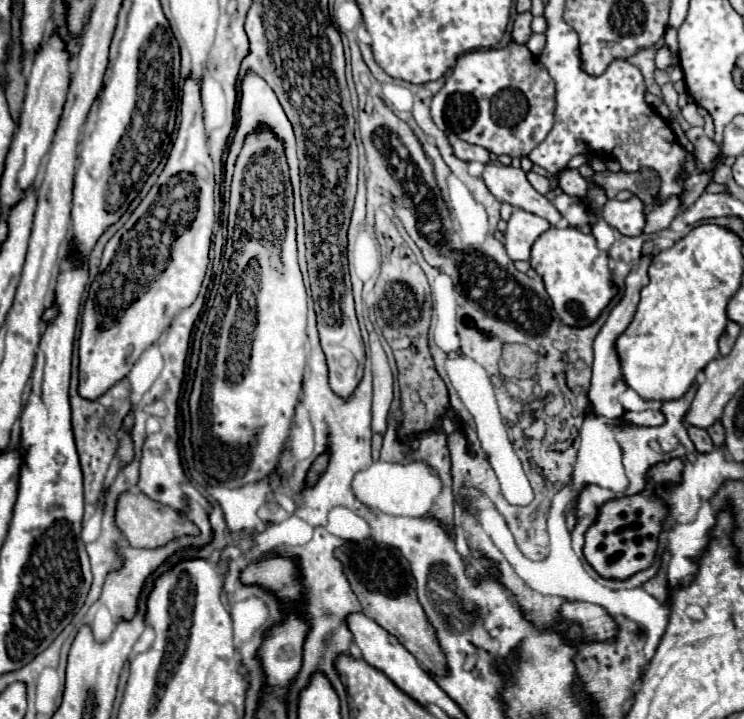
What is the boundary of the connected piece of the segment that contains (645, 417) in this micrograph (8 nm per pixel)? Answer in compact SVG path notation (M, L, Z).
M642 410L642 412L624 412L624 424L628 426L660 426L664 424L664 416L660 410Z

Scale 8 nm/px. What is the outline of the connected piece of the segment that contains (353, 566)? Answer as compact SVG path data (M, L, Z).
M362 540L346 542L344 546L340 546L336 550L336 558L340 558L340 562L344 564L344 572L364 608L364 614L384 630L394 634L398 642L414 654L414 658L426 672L430 672L432 676L448 676L444 650L436 640L436 630L432 628L432 624L428 624L428 616L424 616L424 608L420 608L416 596L416 580L402 552L388 544Z

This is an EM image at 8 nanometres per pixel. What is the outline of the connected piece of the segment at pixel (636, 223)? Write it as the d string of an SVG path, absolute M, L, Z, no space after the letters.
M632 196L626 202L608 200L602 206L602 218L612 224L622 236L638 236L644 230L644 204Z

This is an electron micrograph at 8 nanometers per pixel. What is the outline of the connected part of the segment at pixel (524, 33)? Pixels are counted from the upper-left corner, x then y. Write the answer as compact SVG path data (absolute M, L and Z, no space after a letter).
M522 12L522 14L518 14L518 18L514 20L514 28L512 28L512 40L514 40L514 42L524 44L524 42L530 38L530 34L532 34L532 30L530 30L532 18L534 18L532 12Z

